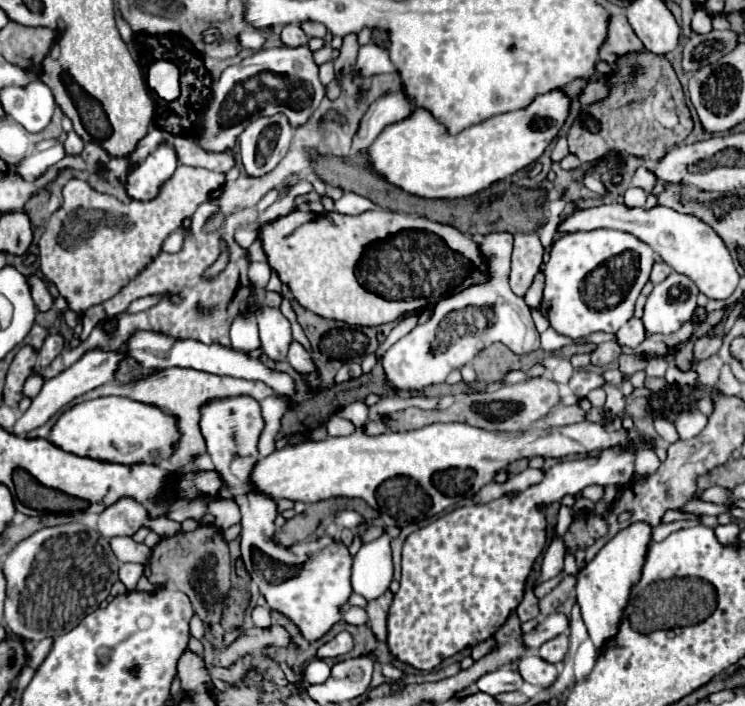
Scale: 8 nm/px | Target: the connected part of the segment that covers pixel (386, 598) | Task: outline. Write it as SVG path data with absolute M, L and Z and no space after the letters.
M388 589L381 597L375 599L375 601L369 601L369 605L367 605L369 627L373 629L373 633L379 641L387 641L387 616L393 595Z

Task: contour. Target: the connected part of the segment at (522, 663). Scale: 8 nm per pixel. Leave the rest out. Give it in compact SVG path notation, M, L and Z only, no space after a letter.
M527 653L519 659L519 673L527 683L539 685L539 687L551 687L557 679L557 669L553 663L543 661L541 657Z

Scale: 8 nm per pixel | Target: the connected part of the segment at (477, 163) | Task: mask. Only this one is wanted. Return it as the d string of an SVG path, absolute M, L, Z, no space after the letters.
M553 89L525 109L493 115L459 135L449 135L429 111L415 109L407 119L385 127L367 153L375 171L407 193L427 199L469 197L535 163L557 137L569 117L569 109L569 95L561 89Z

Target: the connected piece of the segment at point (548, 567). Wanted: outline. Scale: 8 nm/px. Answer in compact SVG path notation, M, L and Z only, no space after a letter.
M557 537L551 541L549 549L543 555L543 567L541 567L541 581L547 581L563 571L563 557L565 557L565 545L563 539Z

